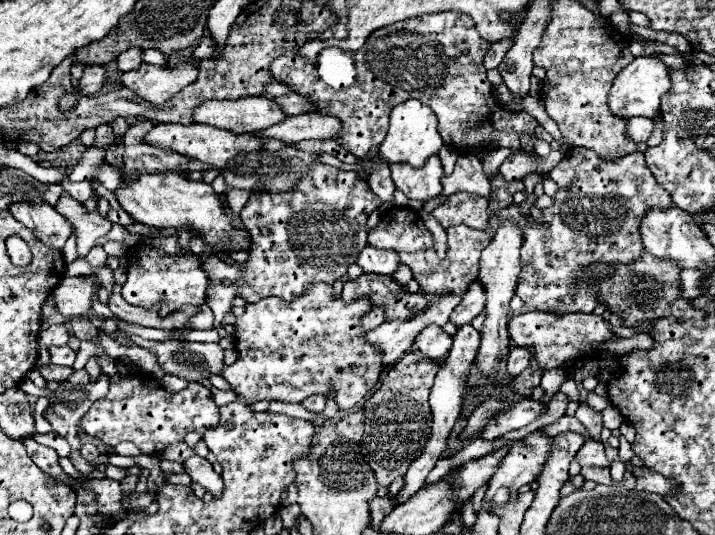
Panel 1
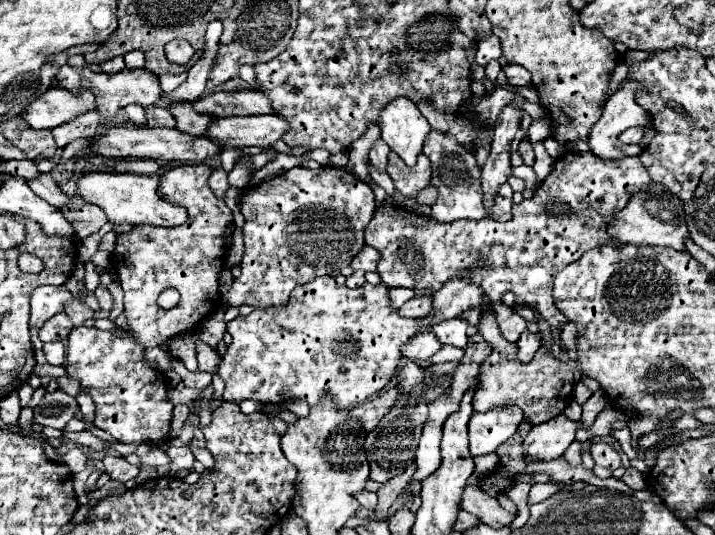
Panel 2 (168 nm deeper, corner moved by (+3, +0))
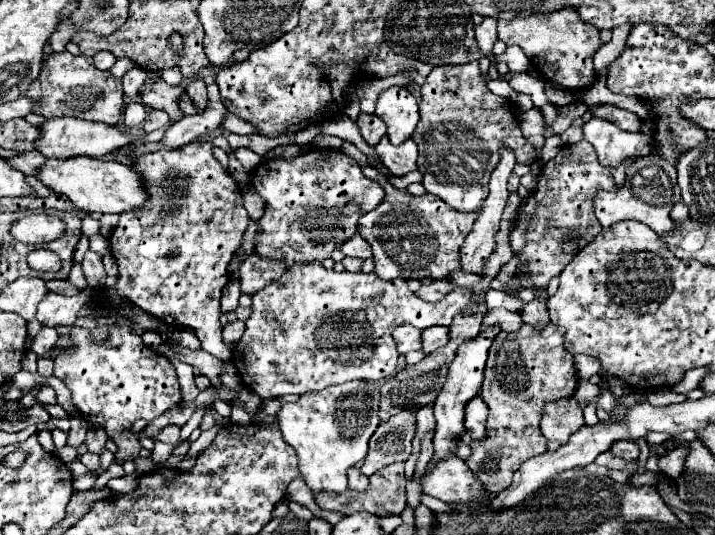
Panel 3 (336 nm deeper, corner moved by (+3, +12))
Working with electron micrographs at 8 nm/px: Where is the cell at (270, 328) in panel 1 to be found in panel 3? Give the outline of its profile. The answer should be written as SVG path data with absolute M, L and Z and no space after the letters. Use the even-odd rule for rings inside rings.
M319 262L297 264L297 266L293 266L289 272L285 272L285 276L281 276L281 280L277 280L277 282L265 286L261 292L257 292L257 294L253 296L253 304L251 304L251 310L253 310L253 312L251 312L249 320L245 322L245 332L243 332L241 340L235 344L235 350L233 350L233 364L235 364L235 368L237 368L237 372L239 372L241 380L243 380L243 384L245 384L251 392L259 394L263 400L267 400L267 398L279 398L279 396L285 396L285 394L297 394L297 396L301 396L301 394L305 394L305 392L323 390L323 388L327 388L327 386L331 386L331 384L343 384L343 382L347 382L347 380L383 382L383 380L387 380L389 376L393 376L393 372L395 372L395 368L397 368L397 360L391 360L391 356L397 356L395 344L391 342L391 330L393 330L395 326L399 326L399 324L413 324L413 326L417 326L417 328L421 328L421 330L423 330L423 328L429 328L429 326L437 326L437 324L449 326L457 314L465 312L465 308L469 308L469 304L477 304L479 298L481 298L481 296L477 296L477 294L473 292L473 288L453 286L453 290L451 290L449 294L445 294L445 298L443 298L441 302L429 304L429 302L423 302L421 298L417 298L417 296L407 288L407 282L405 282L403 278L395 278L395 280L385 282L385 280L377 278L375 272L369 272L369 274L357 272L357 274L353 274L353 272L347 272L347 270L345 270L345 272L325 270Z

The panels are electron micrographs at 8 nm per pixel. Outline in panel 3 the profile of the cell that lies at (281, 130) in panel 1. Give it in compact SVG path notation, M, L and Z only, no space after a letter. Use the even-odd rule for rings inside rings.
M215 82L207 84L207 90L209 90L209 104L207 104L205 112L195 114L195 116L185 116L177 124L171 124L161 140L165 146L181 148L185 144L191 144L193 140L197 140L203 134L215 132L223 124L227 110L219 100L217 84Z

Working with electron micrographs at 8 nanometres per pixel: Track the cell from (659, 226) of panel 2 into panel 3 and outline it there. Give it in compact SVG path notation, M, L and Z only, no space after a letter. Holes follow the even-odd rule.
M655 154L637 158L637 164L627 172L623 188L619 188L617 192L597 192L593 200L595 200L595 216L603 228L609 228L611 224L621 220L639 220L657 234L669 232L669 228L673 228L673 220L669 216L671 206L681 200L677 186L677 170Z

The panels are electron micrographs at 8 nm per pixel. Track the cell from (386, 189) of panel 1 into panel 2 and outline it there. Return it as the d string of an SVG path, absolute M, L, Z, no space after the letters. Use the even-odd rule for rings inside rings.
M377 140L371 150L369 150L369 160L375 168L385 170L387 168L387 154L389 154L389 146L383 140Z

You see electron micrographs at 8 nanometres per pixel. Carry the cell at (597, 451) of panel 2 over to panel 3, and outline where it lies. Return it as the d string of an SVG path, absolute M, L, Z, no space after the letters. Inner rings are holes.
M621 440L621 444L613 444L611 452L619 458L625 458L625 460L635 460L639 458L639 446L631 440Z

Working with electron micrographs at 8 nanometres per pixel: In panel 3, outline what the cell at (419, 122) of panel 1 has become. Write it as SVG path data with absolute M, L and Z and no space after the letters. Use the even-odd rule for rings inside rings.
M391 86L381 92L375 114L387 124L389 140L399 146L409 140L419 122L419 104L405 86Z

